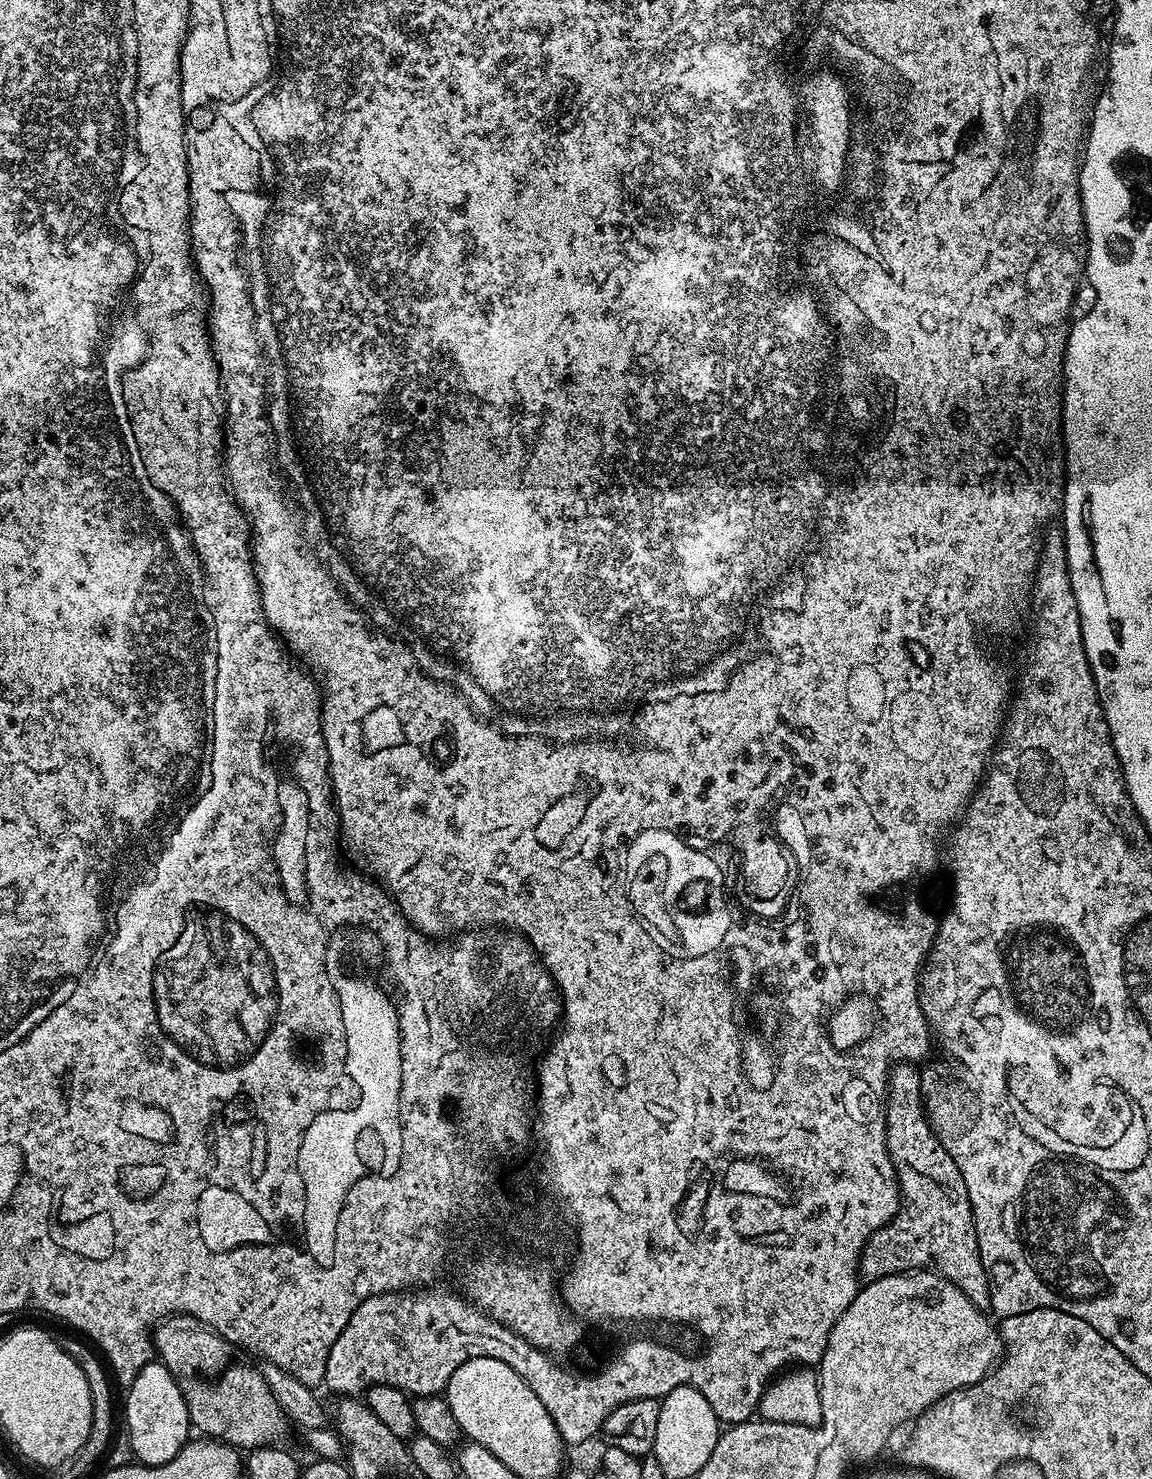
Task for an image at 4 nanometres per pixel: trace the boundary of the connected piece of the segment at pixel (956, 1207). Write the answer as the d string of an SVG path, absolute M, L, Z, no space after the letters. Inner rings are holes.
M900 1062L893 1067L888 1077L888 1091L886 1093L886 1127L888 1129L888 1153L892 1159L893 1166L896 1167L896 1180L900 1184L900 1194L902 1203L896 1217L885 1226L879 1228L868 1239L867 1246L864 1247L864 1253L860 1255L860 1270L865 1277L875 1278L877 1276L889 1276L890 1274L898 1274L899 1272L910 1272L913 1270L924 1270L931 1266L940 1275L946 1276L950 1282L954 1282L958 1286L958 1290L962 1290L962 1294L966 1294L966 1298L970 1298L970 1302L974 1302L978 1307L987 1309L990 1304L990 1281L988 1272L982 1266L982 1258L978 1250L978 1242L976 1241L976 1227L972 1221L972 1207L970 1206L970 1198L966 1190L966 1182L962 1178L962 1174L958 1170L958 1166L954 1162L954 1158L950 1158L950 1154L942 1146L940 1139L934 1134L934 1130L928 1125L928 1118L924 1110L924 1093L925 1089L920 1088L920 1072L915 1063Z

